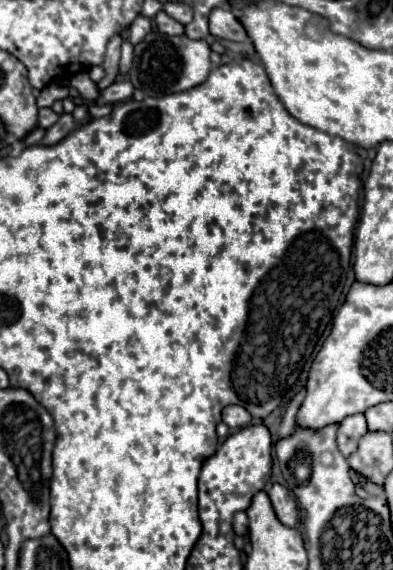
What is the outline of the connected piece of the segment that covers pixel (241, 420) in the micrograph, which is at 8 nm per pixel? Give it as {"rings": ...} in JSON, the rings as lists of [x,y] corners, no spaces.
{"rings":[[[226,406],[222,410],[222,420],[228,424],[228,428],[236,430],[236,428],[242,428],[242,426],[248,426],[252,416],[248,414],[248,410],[244,406]]]}

